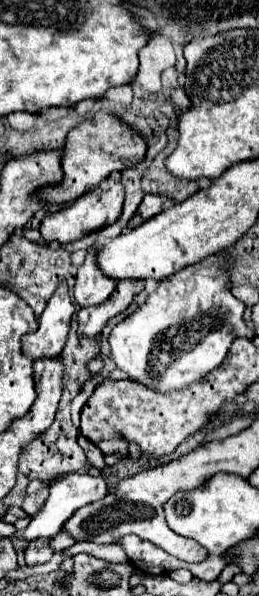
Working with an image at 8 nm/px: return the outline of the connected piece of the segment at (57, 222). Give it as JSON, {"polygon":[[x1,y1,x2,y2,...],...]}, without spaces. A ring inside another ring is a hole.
{"polygon":[[104,179,94,191,78,197,76,201,68,203,66,207,48,213,42,223,40,223,40,233,46,239,46,243,72,243,78,241,82,237,86,237,92,231,98,231,106,225,112,225,120,219,122,215,122,203,124,203,124,191,122,185,118,181,112,179]]}

